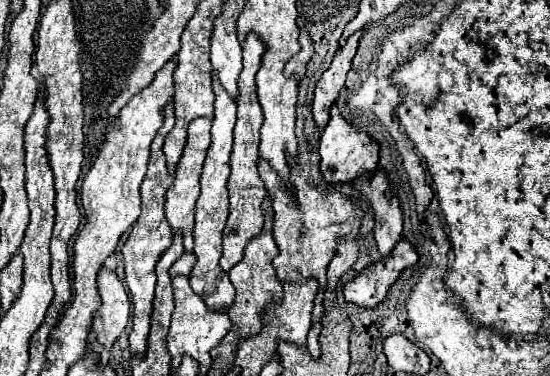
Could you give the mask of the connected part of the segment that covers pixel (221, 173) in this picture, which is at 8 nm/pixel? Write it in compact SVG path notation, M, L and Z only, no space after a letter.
M213 77L213 91L215 91L215 111L213 111L213 127L211 127L211 145L207 149L207 159L201 173L201 195L197 199L197 211L195 211L195 227L193 227L193 239L195 239L195 255L197 263L191 271L191 289L205 301L209 311L225 311L231 307L235 299L235 289L227 277L225 271L219 267L223 243L221 243L221 231L227 223L229 213L229 195L227 195L227 179L229 179L229 157L231 157L231 145L233 145L233 127L235 127L235 111L237 103L221 89L219 81Z

